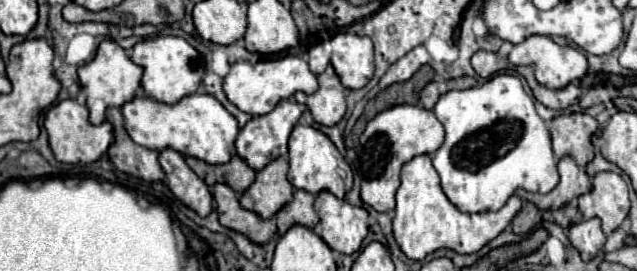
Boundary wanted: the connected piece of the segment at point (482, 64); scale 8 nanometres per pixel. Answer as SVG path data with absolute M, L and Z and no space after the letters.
M477 51L471 59L471 65L477 71L477 75L481 75L481 77L491 77L501 69L517 69L517 67L509 65L507 59L501 59L491 51Z

